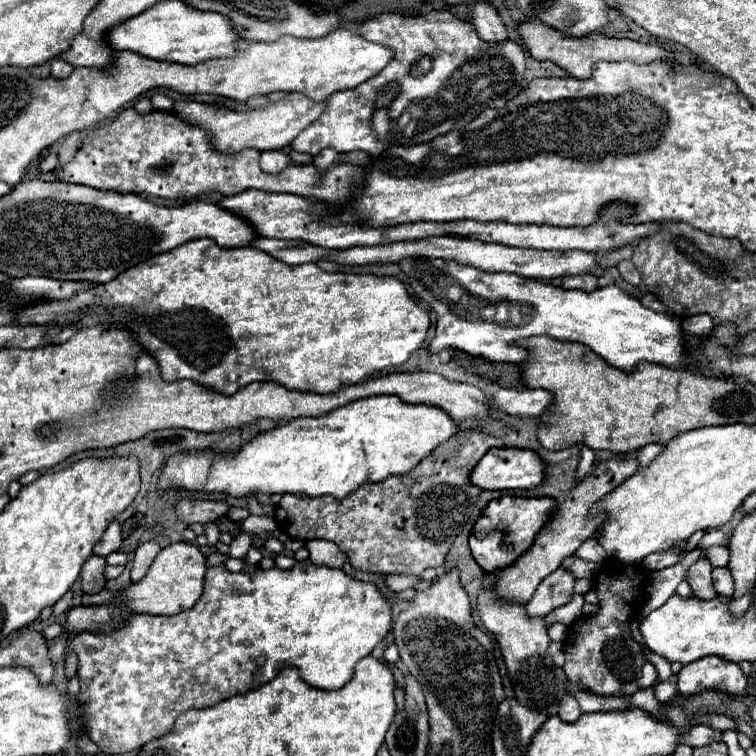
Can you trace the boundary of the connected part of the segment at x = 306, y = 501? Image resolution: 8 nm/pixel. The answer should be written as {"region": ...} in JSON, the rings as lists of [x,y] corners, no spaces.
{"region":[[[459,429],[451,441],[439,445],[431,457],[425,457],[405,477],[387,477],[387,481],[359,485],[355,493],[343,499],[283,495],[281,507],[275,507],[277,525],[293,539],[335,541],[359,571],[421,575],[429,567],[443,567],[461,529],[477,521],[487,501],[505,495],[501,491],[481,491],[477,495],[467,483],[467,475],[477,461],[491,447],[499,445],[505,447],[505,441],[481,429]]]}

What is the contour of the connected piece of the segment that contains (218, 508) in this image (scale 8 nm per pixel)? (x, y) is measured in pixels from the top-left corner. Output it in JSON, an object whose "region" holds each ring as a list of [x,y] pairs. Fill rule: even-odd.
{"region":[[[181,499],[177,503],[177,515],[185,521],[185,523],[213,523],[217,517],[225,515],[229,505],[225,501],[189,501],[189,499]]]}

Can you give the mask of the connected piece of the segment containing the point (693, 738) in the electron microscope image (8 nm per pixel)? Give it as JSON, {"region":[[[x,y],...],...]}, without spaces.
{"region":[[[697,725],[686,734],[683,738],[683,743],[690,747],[701,747],[709,745],[709,743],[721,741],[721,732],[713,730],[705,725]]]}

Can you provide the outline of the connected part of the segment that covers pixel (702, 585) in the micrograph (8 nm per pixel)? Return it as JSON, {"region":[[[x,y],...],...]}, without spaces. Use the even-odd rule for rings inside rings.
{"region":[[[701,559],[701,561],[697,561],[695,565],[689,567],[687,583],[693,589],[693,595],[697,595],[701,599],[717,597],[717,593],[713,589],[713,581],[711,581],[711,571],[713,571],[713,567],[707,559]]]}

